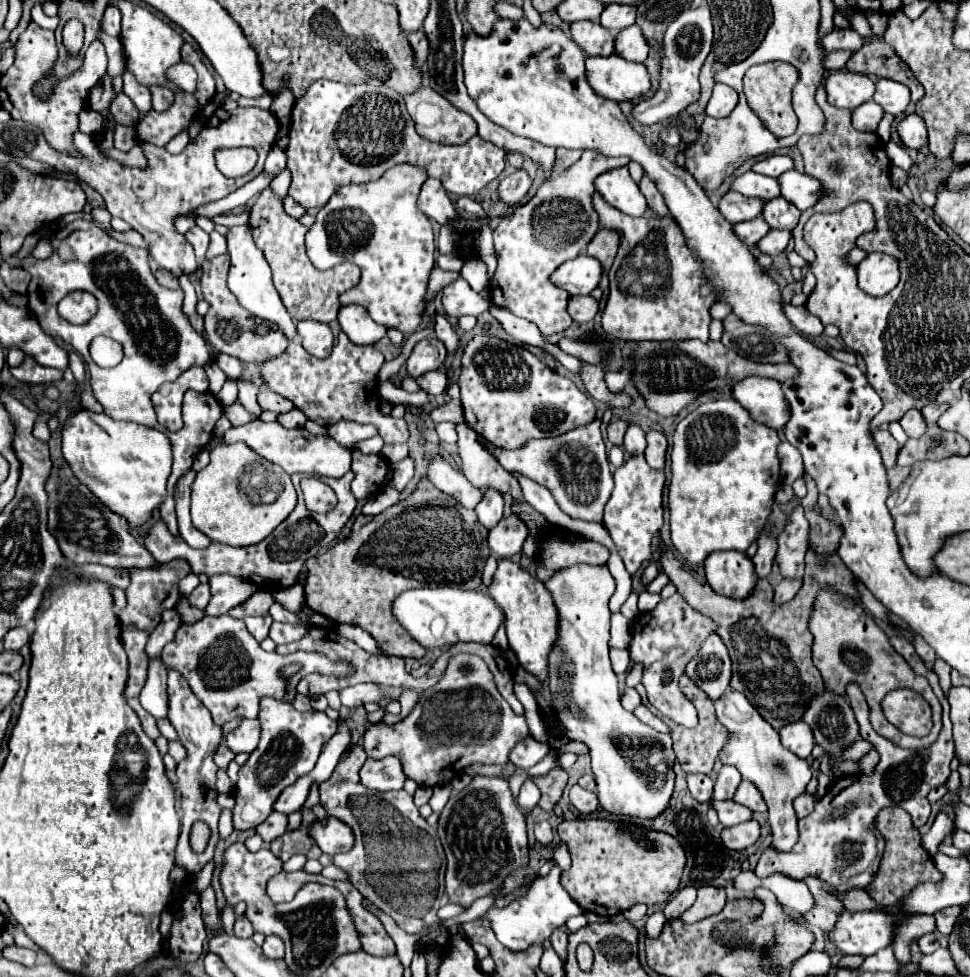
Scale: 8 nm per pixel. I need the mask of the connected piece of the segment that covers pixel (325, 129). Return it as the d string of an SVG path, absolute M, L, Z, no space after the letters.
M320 79L310 85L306 95L296 101L290 121L290 145L288 145L288 169L292 171L292 183L288 195L298 201L302 207L324 207L336 187L350 183L368 183L380 179L388 169L408 163L426 171L428 177L440 179L448 193L456 195L474 195L484 189L492 179L496 179L506 165L506 151L486 143L482 137L472 137L464 145L438 145L422 139L414 131L414 121L406 111L404 99L398 91L384 85L344 85L338 81Z

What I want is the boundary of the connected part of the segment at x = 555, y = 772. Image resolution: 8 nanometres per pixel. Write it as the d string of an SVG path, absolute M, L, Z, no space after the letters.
M554 767L552 771L548 771L544 777L534 779L536 787L542 791L542 799L540 799L540 807L544 811L552 811L554 805L558 803L558 799L562 797L562 791L566 787L568 781L568 773L562 767Z

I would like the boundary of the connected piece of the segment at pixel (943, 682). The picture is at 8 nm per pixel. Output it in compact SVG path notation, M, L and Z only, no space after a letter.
M940 658L935 660L933 670L939 677L940 686L946 697L948 697L948 692L952 687L950 678L951 669L944 660Z

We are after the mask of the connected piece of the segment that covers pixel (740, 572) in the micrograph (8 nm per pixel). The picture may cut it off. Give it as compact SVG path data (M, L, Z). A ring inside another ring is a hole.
M712 551L704 561L708 585L726 597L744 599L754 589L754 565L740 551Z

